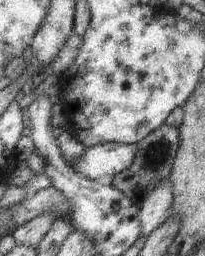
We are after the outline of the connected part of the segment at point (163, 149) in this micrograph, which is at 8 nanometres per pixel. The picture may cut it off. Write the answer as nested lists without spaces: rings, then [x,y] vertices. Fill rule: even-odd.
[[[163,124],[135,147],[136,154],[132,166],[118,176],[112,177],[108,183],[122,191],[134,206],[140,207],[147,196],[152,194],[155,188],[158,188],[165,180],[168,180],[173,173],[177,154],[181,147],[179,128]]]

